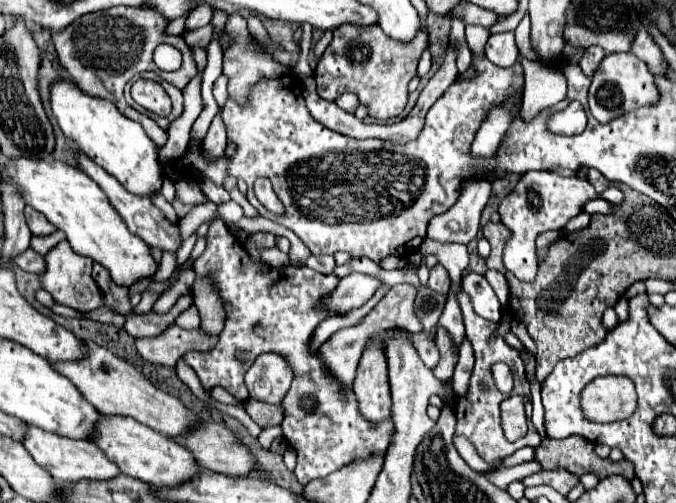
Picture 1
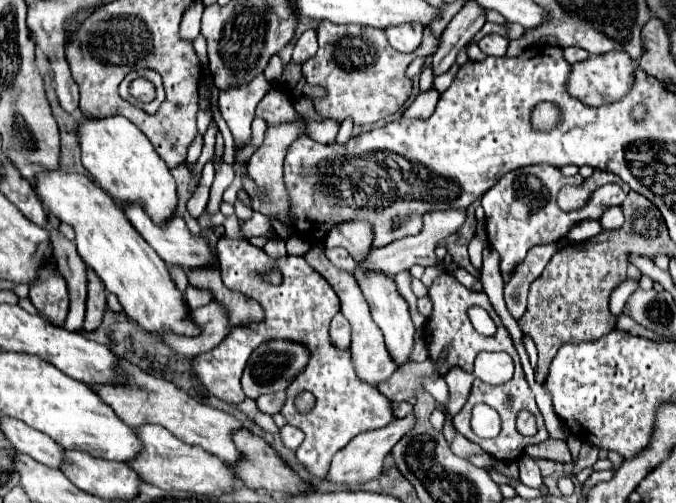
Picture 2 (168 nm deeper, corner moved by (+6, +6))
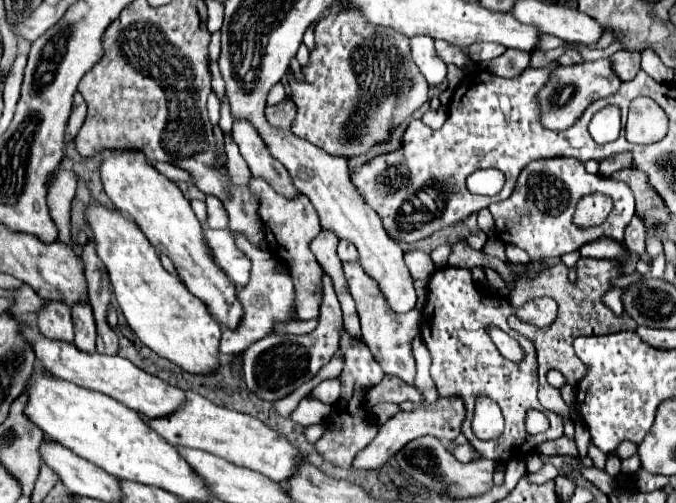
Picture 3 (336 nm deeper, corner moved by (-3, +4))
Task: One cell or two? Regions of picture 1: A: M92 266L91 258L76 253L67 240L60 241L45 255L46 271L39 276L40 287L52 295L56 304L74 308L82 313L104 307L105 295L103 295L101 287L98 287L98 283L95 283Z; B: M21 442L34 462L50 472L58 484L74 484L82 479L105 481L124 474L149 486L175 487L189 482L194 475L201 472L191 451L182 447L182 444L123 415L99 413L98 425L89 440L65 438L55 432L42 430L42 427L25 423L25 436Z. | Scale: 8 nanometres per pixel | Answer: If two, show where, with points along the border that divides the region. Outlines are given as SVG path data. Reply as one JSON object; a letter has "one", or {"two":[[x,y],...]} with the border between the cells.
{"A":"one","B":{"two":[[88,440],[113,462],[121,473]]}}

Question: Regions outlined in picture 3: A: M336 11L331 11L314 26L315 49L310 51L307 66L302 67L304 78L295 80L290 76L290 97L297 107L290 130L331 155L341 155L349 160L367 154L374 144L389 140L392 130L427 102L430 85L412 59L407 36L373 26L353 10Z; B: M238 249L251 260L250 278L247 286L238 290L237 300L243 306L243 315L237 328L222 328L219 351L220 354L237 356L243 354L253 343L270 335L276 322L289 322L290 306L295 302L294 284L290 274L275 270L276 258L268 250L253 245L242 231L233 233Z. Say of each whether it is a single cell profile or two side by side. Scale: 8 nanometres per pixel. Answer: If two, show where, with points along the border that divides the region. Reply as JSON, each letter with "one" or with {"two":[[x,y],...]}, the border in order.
{"A":"one","B":"one"}

